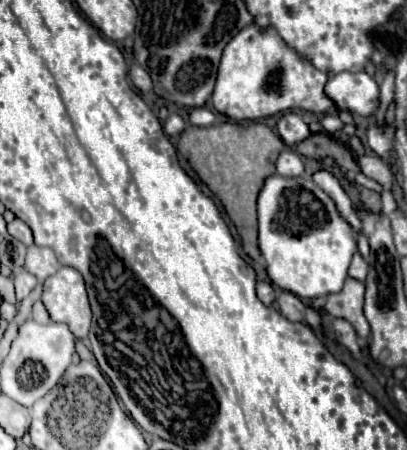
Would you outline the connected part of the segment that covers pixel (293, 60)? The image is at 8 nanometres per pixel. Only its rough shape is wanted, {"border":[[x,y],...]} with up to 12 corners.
{"border":[[273,28],[225,46],[211,102],[231,120],[323,114],[325,72]]}

